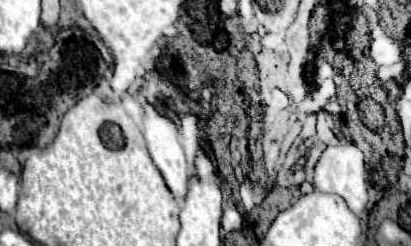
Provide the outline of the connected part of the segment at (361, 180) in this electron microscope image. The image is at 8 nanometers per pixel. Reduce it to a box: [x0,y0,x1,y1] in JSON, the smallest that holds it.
[313,144,367,216]

